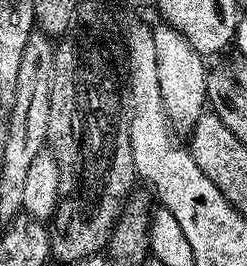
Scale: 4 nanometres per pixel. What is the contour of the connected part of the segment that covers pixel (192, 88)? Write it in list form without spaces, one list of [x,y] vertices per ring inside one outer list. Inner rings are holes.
[[[158,22],[158,25],[155,23],[152,31],[156,42],[156,74],[160,77],[162,105],[171,125],[179,133],[189,133],[195,122],[204,114],[204,109],[208,104],[206,98],[207,61],[199,52],[192,50],[192,42],[188,42],[188,38],[184,38],[184,34],[180,34],[169,22]]]

